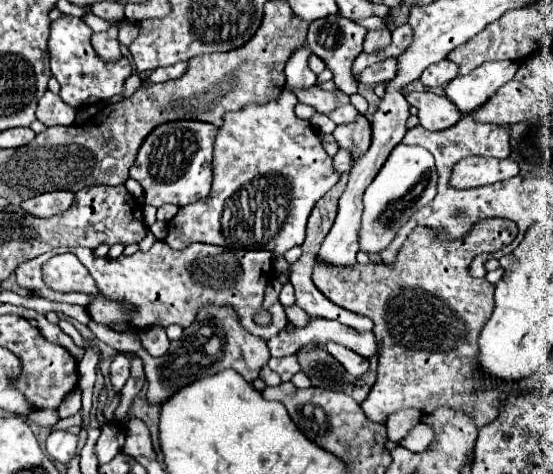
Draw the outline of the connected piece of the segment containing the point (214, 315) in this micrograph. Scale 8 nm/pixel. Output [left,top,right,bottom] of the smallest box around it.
[88,306,270,406]

